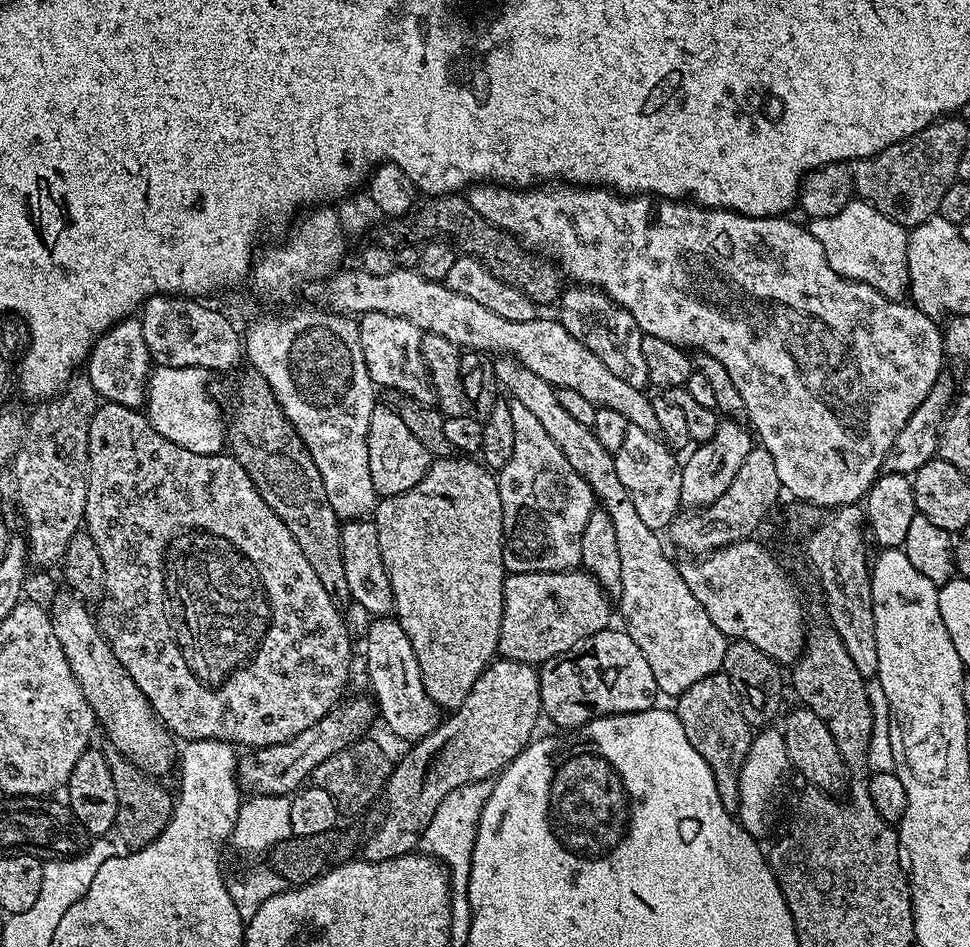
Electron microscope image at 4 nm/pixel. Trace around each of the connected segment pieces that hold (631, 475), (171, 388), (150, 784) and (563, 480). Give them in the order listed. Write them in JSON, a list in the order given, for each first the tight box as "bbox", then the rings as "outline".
[{"bbox":[614,426,682,530],"outline":[[[629,426],[626,430],[626,438],[622,438],[622,446],[614,455],[618,478],[622,478],[622,486],[626,486],[642,522],[646,522],[646,526],[657,530],[667,529],[682,508],[680,503],[682,498],[682,474],[680,473],[682,464],[679,459],[676,461],[677,453],[660,436],[651,436],[646,434],[646,430],[638,430]]]},{"bbox":[146,367,226,456],"outline":[[[153,367],[152,375],[148,378],[146,415],[154,426],[154,430],[158,430],[158,434],[162,434],[162,438],[166,438],[186,450],[194,450],[194,454],[215,456],[223,453],[226,448],[226,416],[220,413],[219,406],[208,397],[208,378],[210,378],[210,372],[204,368]]]},{"bbox":[107,752,173,850],"outline":[[[121,752],[107,753],[110,766],[110,778],[114,778],[114,794],[118,794],[118,814],[116,815],[115,835],[120,835],[128,843],[129,849],[135,850],[150,846],[166,830],[172,817],[173,793],[168,793],[162,783],[144,772]]]},{"bbox":[498,401,594,572],"outline":[[[507,401],[510,418],[514,422],[514,454],[510,462],[499,469],[498,483],[502,498],[502,522],[504,523],[504,567],[513,572],[570,572],[580,568],[582,558],[582,530],[586,530],[586,518],[590,518],[594,497],[590,486],[566,462],[562,450],[554,446],[550,434],[538,423],[538,418],[522,406],[522,402]]]}]

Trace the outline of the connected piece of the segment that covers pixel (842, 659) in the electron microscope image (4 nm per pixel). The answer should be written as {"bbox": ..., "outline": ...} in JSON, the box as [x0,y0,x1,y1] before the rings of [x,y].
{"bbox":[790,618,874,761],"outline":[[[820,618],[813,624],[811,621],[806,632],[804,650],[800,653],[799,660],[791,665],[790,672],[792,672],[790,688],[791,691],[792,688],[796,691],[796,696],[800,699],[797,701],[803,707],[814,710],[814,714],[818,714],[818,718],[822,718],[822,722],[826,722],[826,726],[830,726],[830,734],[834,734],[834,742],[838,742],[838,750],[844,755],[845,761],[863,761],[868,755],[870,734],[874,730],[872,707],[868,698],[868,684],[866,683],[866,677],[858,674],[854,662],[850,659],[850,654],[846,654],[846,646],[842,646],[842,638],[838,638],[838,634],[827,619]]]}

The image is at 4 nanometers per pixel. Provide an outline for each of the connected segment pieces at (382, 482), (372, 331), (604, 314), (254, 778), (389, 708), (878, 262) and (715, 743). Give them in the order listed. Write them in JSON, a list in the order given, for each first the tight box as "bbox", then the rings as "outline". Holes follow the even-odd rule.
[{"bbox":[368,403,434,497],"outline":[[[377,403],[376,409],[370,414],[370,430],[368,431],[368,453],[370,454],[370,478],[374,482],[377,497],[397,496],[422,482],[434,457],[428,453],[426,446],[414,438],[414,433],[402,423],[402,418],[387,403]]]},{"bbox":[359,312,434,404],"outline":[[[367,312],[359,317],[362,358],[366,358],[366,370],[376,383],[377,389],[391,390],[412,397],[417,404],[428,404],[434,393],[430,387],[430,377],[421,356],[419,328],[406,318],[394,318],[388,314]]]},{"bbox":[558,286,649,390],"outline":[[[568,286],[563,289],[558,301],[558,319],[586,350],[594,350],[599,360],[618,374],[630,386],[644,390],[649,387],[648,375],[646,374],[646,362],[642,359],[642,338],[638,322],[634,322],[632,315],[621,304],[616,304],[609,298],[607,292],[589,288],[587,286]],[[572,287],[572,288],[568,288]]]},{"bbox":[237,698,376,796],"outline":[[[354,698],[341,703],[307,730],[284,743],[258,748],[243,753],[237,761],[237,783],[243,791],[261,796],[293,795],[310,777],[312,772],[340,749],[355,743],[372,720],[376,710],[369,698]]]},{"bbox":[364,616,438,741],"outline":[[[382,616],[373,619],[371,623],[368,641],[364,644],[364,656],[368,659],[368,680],[372,683],[371,695],[379,719],[384,719],[385,726],[398,739],[418,741],[436,729],[438,709],[424,689],[414,646],[410,646],[410,638],[406,638],[402,626],[392,616]]]},{"bbox":[807,198,909,301],"outline":[[[856,198],[849,202],[838,214],[834,214],[830,218],[811,221],[807,225],[807,230],[810,234],[814,234],[814,238],[818,238],[818,242],[822,242],[824,257],[830,266],[830,270],[837,272],[845,280],[862,282],[891,300],[903,301],[905,299],[906,293],[909,291],[907,268],[909,229],[903,228],[901,224],[890,218],[886,218],[886,214],[874,210],[874,206]]]},{"bbox":[675,670,754,813],"outline":[[[723,670],[710,674],[702,678],[702,682],[694,682],[694,686],[683,692],[675,704],[676,717],[682,722],[682,730],[686,730],[686,738],[690,738],[690,746],[706,758],[706,766],[710,766],[710,774],[714,774],[714,786],[718,786],[722,806],[726,806],[728,812],[739,813],[740,775],[754,732],[746,722],[740,699],[730,686],[730,678]]]}]

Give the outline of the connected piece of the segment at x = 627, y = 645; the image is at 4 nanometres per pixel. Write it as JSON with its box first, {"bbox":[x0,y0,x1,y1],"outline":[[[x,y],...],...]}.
{"bbox":[539,628,657,730],"outline":[[[603,628],[569,652],[539,665],[540,706],[543,715],[560,727],[557,729],[575,730],[600,716],[615,716],[618,712],[645,712],[657,703],[654,673],[646,662],[646,654],[634,646],[627,632],[614,629]]]}

